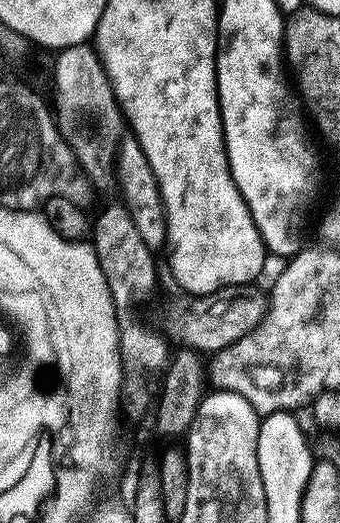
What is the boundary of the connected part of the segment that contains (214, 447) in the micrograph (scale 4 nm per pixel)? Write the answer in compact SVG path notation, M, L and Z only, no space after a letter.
M215 389L203 397L198 411L194 417L194 422L190 425L188 433L185 435L184 453L188 470L188 496L192 496L192 472L194 478L214 478L222 472L224 466L230 464L234 466L234 460L244 460L240 462L246 466L252 466L252 456L258 456L258 428L260 425L260 415L254 411L252 404L244 400L244 396L233 394L231 390Z

